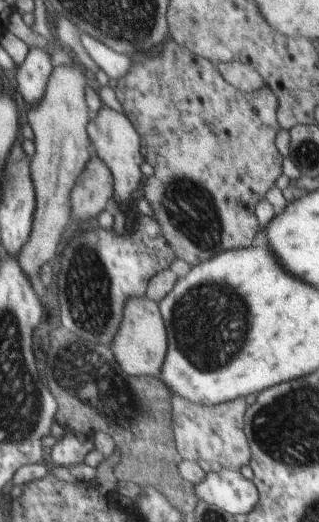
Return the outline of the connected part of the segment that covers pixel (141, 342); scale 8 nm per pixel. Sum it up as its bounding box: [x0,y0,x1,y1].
[110,295,168,377]

